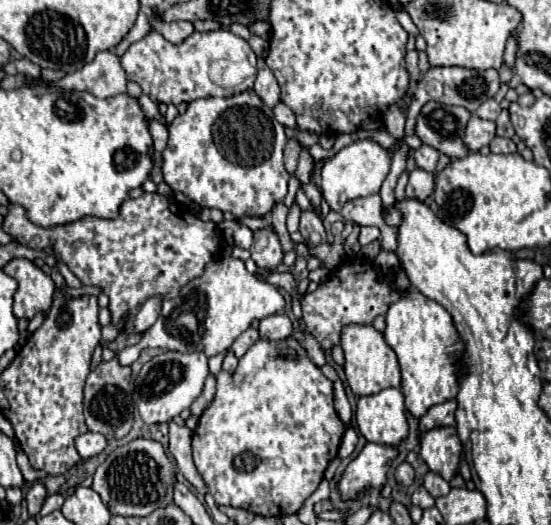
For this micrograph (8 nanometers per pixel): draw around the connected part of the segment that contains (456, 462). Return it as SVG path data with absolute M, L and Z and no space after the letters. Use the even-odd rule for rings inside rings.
M438 428L422 434L420 442L420 456L428 464L428 468L440 474L444 480L452 480L460 468L462 456L462 442L456 434L456 428Z

